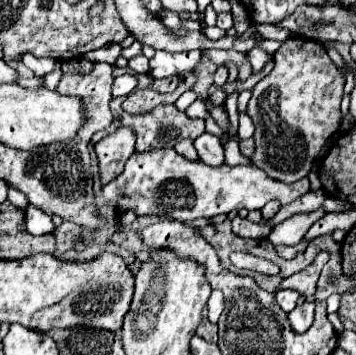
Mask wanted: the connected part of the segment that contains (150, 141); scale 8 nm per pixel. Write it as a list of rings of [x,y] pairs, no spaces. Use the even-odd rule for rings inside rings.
[[[113,98],[113,100],[111,100],[113,124],[111,124],[107,130],[95,132],[95,134],[93,134],[93,142],[99,142],[101,138],[105,138],[107,134],[115,132],[115,130],[121,128],[121,126],[129,126],[129,128],[137,134],[137,150],[139,150],[139,152],[147,152],[147,150],[157,150],[157,148],[161,148],[161,146],[173,148],[179,140],[183,140],[183,138],[195,140],[197,136],[201,136],[201,134],[205,132],[205,120],[191,120],[187,114],[179,112],[173,104],[157,106],[153,112],[143,114],[143,116],[131,116],[131,114],[123,112],[123,108],[121,108],[121,102],[123,102],[123,100],[125,100],[125,98]]]

